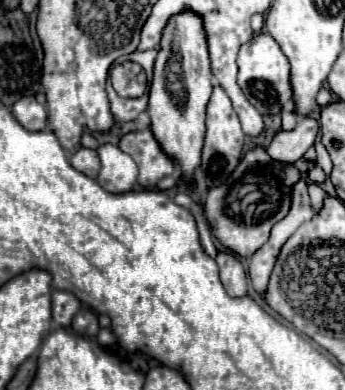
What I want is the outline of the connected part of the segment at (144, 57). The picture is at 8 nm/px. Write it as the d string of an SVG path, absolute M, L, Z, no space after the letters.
M150 49L150 51L134 51L130 55L122 55L116 59L116 63L122 63L122 61L134 61L134 63L140 63L140 65L146 65L146 73L148 73L148 79L152 77L152 65L154 65L154 57L156 57L156 49Z

